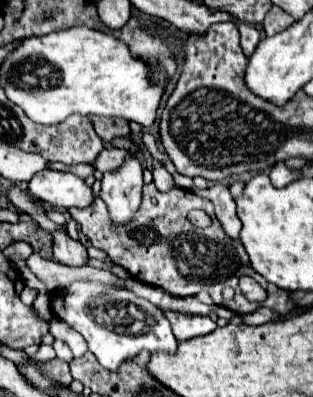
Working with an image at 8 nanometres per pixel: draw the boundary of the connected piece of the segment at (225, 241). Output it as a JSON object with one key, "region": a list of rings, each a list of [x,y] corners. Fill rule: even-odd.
{"region":[[[153,182],[145,184],[142,188],[142,202],[137,214],[127,226],[117,228],[117,230],[111,230],[111,218],[101,198],[93,198],[93,202],[87,208],[69,208],[69,216],[81,226],[83,234],[89,238],[89,242],[95,248],[105,250],[113,258],[113,262],[121,264],[139,282],[163,288],[165,292],[173,296],[193,296],[205,290],[211,294],[215,304],[225,306],[233,310],[235,314],[245,314],[245,312],[255,312],[259,308],[259,304],[247,302],[239,290],[239,278],[251,276],[271,296],[271,300],[265,300],[263,306],[271,308],[279,316],[285,316],[289,310],[293,310],[289,294],[265,282],[265,278],[261,278],[261,274],[257,274],[249,266],[249,258],[241,242],[231,240],[221,230],[221,224],[217,222],[215,212],[213,212],[213,204],[207,198],[193,194],[191,190],[173,188],[169,192],[159,192]],[[151,198],[157,198],[157,204],[151,204]],[[191,208],[205,210],[213,220],[211,228],[195,228],[187,220],[187,214]],[[225,282],[235,290],[235,298],[227,302],[221,298],[221,288],[225,286]]]}

